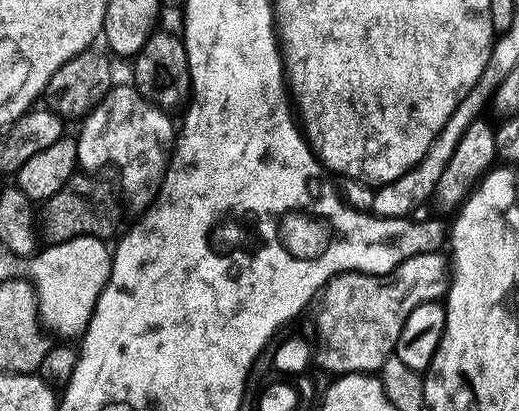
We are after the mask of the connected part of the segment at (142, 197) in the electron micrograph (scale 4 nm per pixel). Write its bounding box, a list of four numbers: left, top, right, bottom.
[76,85,176,211]

